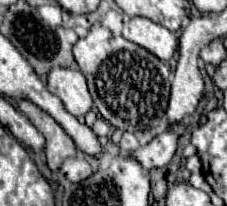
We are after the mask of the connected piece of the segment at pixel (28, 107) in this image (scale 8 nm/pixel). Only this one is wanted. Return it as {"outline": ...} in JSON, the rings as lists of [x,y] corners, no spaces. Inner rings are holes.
{"outline":[[[18,100],[18,108],[44,134],[46,138],[44,154],[46,154],[50,170],[58,170],[66,158],[76,156],[74,140],[62,130],[62,126],[52,116],[48,116],[46,112],[42,112],[38,106],[34,106],[28,100]]]}

